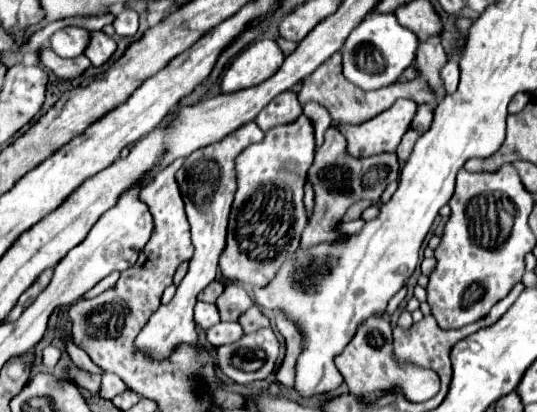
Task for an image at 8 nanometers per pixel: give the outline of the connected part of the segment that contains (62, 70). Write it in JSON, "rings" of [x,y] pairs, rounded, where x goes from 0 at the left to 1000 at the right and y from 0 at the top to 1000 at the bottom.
{"rings":[[[82,114],[71,133],[71,148],[78,163],[86,163],[89,172],[97,172],[108,192],[119,192],[119,197],[134,197],[134,192],[145,192],[164,163],[168,163],[168,148],[160,133],[149,133],[142,143],[115,143],[108,138],[93,114]]]}

